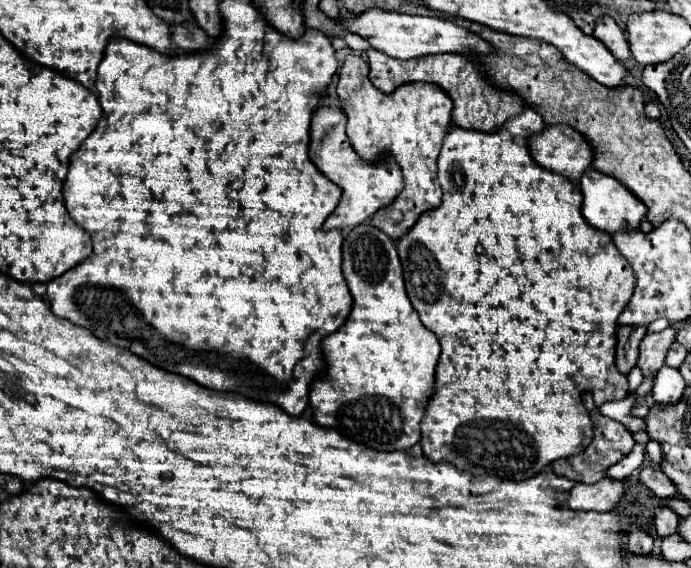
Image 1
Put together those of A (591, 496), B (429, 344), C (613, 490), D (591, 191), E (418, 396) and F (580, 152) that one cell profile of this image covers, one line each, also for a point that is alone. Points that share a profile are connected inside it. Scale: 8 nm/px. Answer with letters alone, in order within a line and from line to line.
A C
B E
D
F

